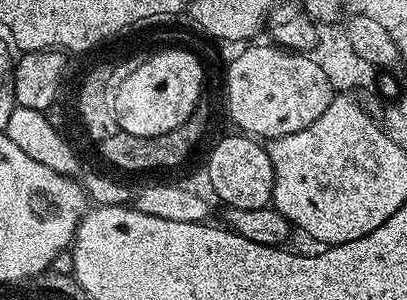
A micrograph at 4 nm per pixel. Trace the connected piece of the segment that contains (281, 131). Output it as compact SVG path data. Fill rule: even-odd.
M249 44L244 47L245 50L233 63L229 66L229 71L225 74L225 102L229 105L229 118L234 122L238 131L244 132L246 135L252 136L258 140L272 140L282 138L283 136L291 136L291 132L303 132L311 124L315 124L315 120L319 120L319 116L323 116L323 111L326 110L327 104L331 104L331 100L335 96L335 89L332 83L329 82L327 75L319 68L315 61L310 58L310 55L305 52L290 52L287 49L282 49L276 44L268 44L269 46L253 46L257 44Z

